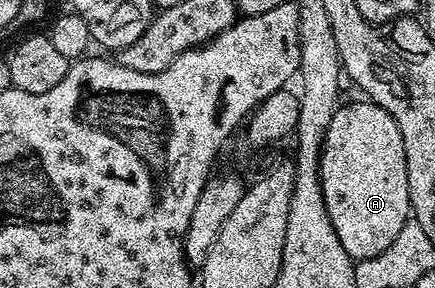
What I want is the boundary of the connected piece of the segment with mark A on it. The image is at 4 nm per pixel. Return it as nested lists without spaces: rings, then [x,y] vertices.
[[[370,99],[362,100],[355,101],[352,105],[340,104],[335,110],[333,123],[329,123],[329,131],[325,135],[319,160],[321,191],[327,214],[333,223],[333,231],[337,231],[341,247],[345,247],[345,251],[356,262],[381,255],[412,216],[405,143],[401,139],[401,131],[393,115],[389,115]]]

